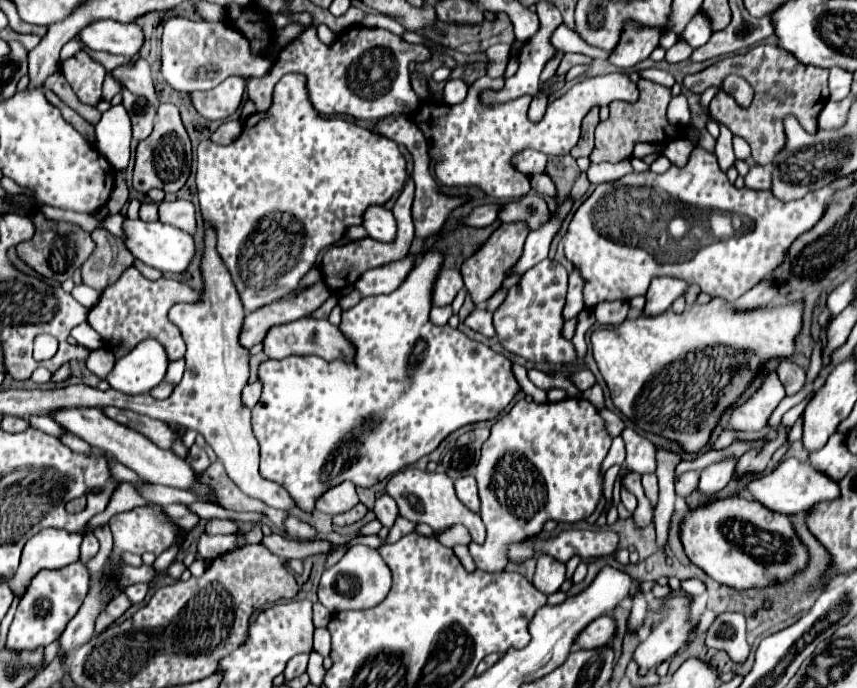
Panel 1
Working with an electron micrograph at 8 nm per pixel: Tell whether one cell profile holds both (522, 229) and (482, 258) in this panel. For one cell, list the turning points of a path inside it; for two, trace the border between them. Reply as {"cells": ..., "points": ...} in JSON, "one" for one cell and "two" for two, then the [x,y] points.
{"cells":"one","points":[[501,241]]}

